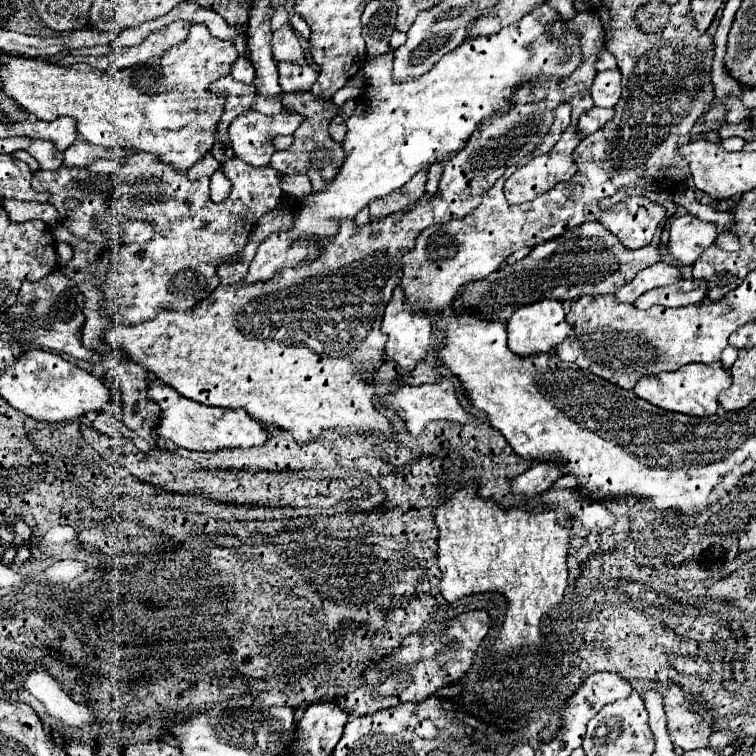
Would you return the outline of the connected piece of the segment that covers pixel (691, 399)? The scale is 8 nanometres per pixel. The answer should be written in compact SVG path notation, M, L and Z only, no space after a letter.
M722 362L686 364L684 368L678 368L676 372L660 372L652 378L650 376L642 378L634 386L634 394L662 410L680 412L680 414L688 414L688 416L710 416L710 414L716 414L718 394L724 388L728 388L728 384L730 384L730 374L722 366Z

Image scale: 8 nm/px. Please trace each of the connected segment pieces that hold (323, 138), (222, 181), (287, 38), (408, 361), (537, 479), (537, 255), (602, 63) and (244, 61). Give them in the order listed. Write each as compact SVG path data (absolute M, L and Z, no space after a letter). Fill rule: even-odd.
M310 92L304 94L286 94L282 98L284 108L296 110L306 116L306 120L300 124L300 128L294 132L294 144L288 150L278 150L272 156L272 168L280 174L306 174L312 180L314 190L328 188L328 180L336 178L336 172L340 170L340 164L344 162L344 150L338 142L334 142L328 134L328 124L336 116L336 104L332 100L320 100L318 96L312 96Z
M216 170L214 176L212 176L212 182L210 182L212 200L214 200L214 202L226 200L228 194L230 194L230 188L232 188L232 184L230 184L230 180L224 176L224 172L222 172L222 170Z
M286 24L282 30L276 30L272 36L272 50L276 62L294 62L294 64L306 64L304 48L300 46L300 38L294 32L290 24Z
M400 286L394 288L392 300L388 302L386 310L384 310L384 318L382 318L382 332L388 336L386 342L386 356L390 360L394 360L400 368L412 372L416 368L416 364L420 360L426 358L428 350L432 350L434 346L434 336L432 336L432 322L430 316L426 312L412 312L406 308L404 304L404 292Z
M538 462L528 472L512 480L512 492L514 494L540 494L548 490L560 476L564 474L562 466L558 462Z
M586 222L556 240L534 246L524 260L504 266L484 280L466 284L456 298L456 304L460 304L462 310L472 308L482 318L506 322L516 308L542 298L576 300L584 294L614 294L640 270L660 262L658 242L660 240L652 240L652 244L640 250L628 250L600 222Z
M602 48L602 50L598 52L596 68L598 68L598 70L610 70L610 68L616 68L616 58L614 58L606 48Z
M238 56L236 64L232 64L232 76L238 80L238 82L244 82L244 84L252 84L256 72L252 68L252 62L248 60L248 56Z

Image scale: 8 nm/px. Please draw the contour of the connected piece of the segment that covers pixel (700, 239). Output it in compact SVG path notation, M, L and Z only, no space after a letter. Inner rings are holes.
M692 214L672 220L668 250L680 266L694 264L718 236L714 222L704 222Z

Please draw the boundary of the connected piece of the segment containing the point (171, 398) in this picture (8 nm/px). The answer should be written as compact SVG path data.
M150 378L150 380L152 380L152 384L148 384L148 400L156 400L156 404L160 404L160 424L158 424L156 432L164 438L170 438L176 446L186 448L186 450L216 452L216 450L224 450L224 448L252 448L252 446L262 446L266 442L266 432L264 432L262 424L252 420L248 416L248 412L244 412L242 408L230 410L230 408L214 408L214 406L200 404L200 402L192 402L192 400L180 396L170 386L160 384L158 378Z

